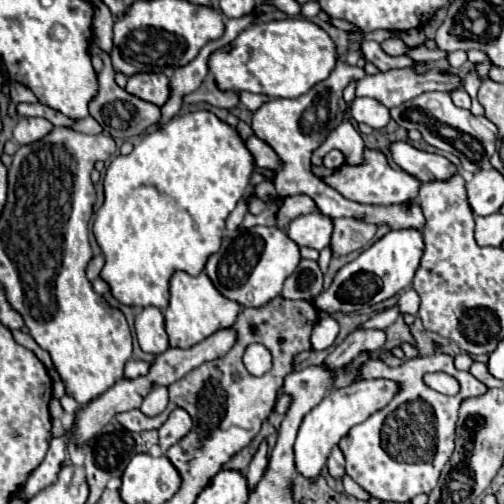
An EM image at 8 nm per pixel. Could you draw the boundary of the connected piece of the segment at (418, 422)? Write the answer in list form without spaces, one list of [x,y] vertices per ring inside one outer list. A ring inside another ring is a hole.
[[[446,353],[418,357],[400,367],[388,367],[382,359],[370,359],[358,369],[356,381],[372,377],[388,377],[400,383],[400,391],[384,409],[370,415],[364,423],[354,425],[338,443],[346,459],[346,475],[382,501],[410,501],[418,493],[428,495],[436,487],[442,465],[448,463],[454,449],[460,403],[484,395],[486,385],[468,371],[458,371],[454,359]],[[436,371],[452,375],[460,383],[460,391],[456,395],[442,395],[430,389],[422,381],[422,375]]]

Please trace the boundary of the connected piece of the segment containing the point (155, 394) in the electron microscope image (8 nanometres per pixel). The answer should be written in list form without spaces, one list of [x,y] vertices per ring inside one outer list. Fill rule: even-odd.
[[[152,387],[152,391],[146,395],[140,411],[148,417],[154,417],[162,413],[168,405],[168,387]]]

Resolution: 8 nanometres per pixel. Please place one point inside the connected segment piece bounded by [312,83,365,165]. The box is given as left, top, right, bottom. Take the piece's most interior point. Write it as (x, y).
(346, 138)

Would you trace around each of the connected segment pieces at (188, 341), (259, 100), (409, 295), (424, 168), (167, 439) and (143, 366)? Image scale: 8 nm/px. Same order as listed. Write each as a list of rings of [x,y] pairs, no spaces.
[[[174,273],[170,279],[170,305],[164,311],[166,317],[166,331],[170,337],[170,347],[192,347],[200,343],[202,339],[214,335],[218,329],[232,327],[236,317],[240,315],[242,307],[240,303],[232,299],[224,299],[220,291],[216,291],[214,283],[208,279],[206,273],[200,273],[198,277],[192,277],[188,273]]]
[[[240,93],[240,103],[242,105],[246,105],[250,111],[256,111],[262,103],[266,103],[268,101],[268,97],[262,94],[254,94],[254,93]]]
[[[408,287],[400,299],[398,299],[398,309],[400,313],[410,313],[410,315],[416,315],[418,313],[418,305],[420,305],[420,297],[418,293],[414,293],[412,287]]]
[[[406,141],[392,143],[390,151],[392,151],[394,161],[420,183],[444,181],[458,173],[458,165],[450,163],[446,157],[442,157],[438,153],[426,153],[426,151],[414,149]]]
[[[176,407],[176,409],[168,415],[166,423],[158,429],[158,433],[160,433],[160,443],[158,443],[160,449],[166,453],[168,447],[172,447],[174,443],[178,443],[190,429],[192,429],[192,419],[190,419],[190,415],[188,415],[184,409]]]
[[[130,359],[124,365],[124,379],[136,379],[140,375],[146,375],[148,367],[152,367],[150,361],[134,361],[134,359]]]

